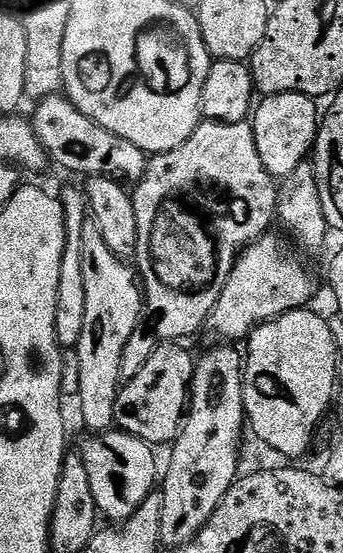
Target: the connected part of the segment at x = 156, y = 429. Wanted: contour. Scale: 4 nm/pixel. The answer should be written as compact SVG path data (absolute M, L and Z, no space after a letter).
M166 341L155 346L154 351L144 361L136 377L121 384L114 402L114 422L117 430L127 431L145 443L173 444L182 430L182 421L188 410L190 382L194 380L195 356L185 351L185 346L174 341Z

